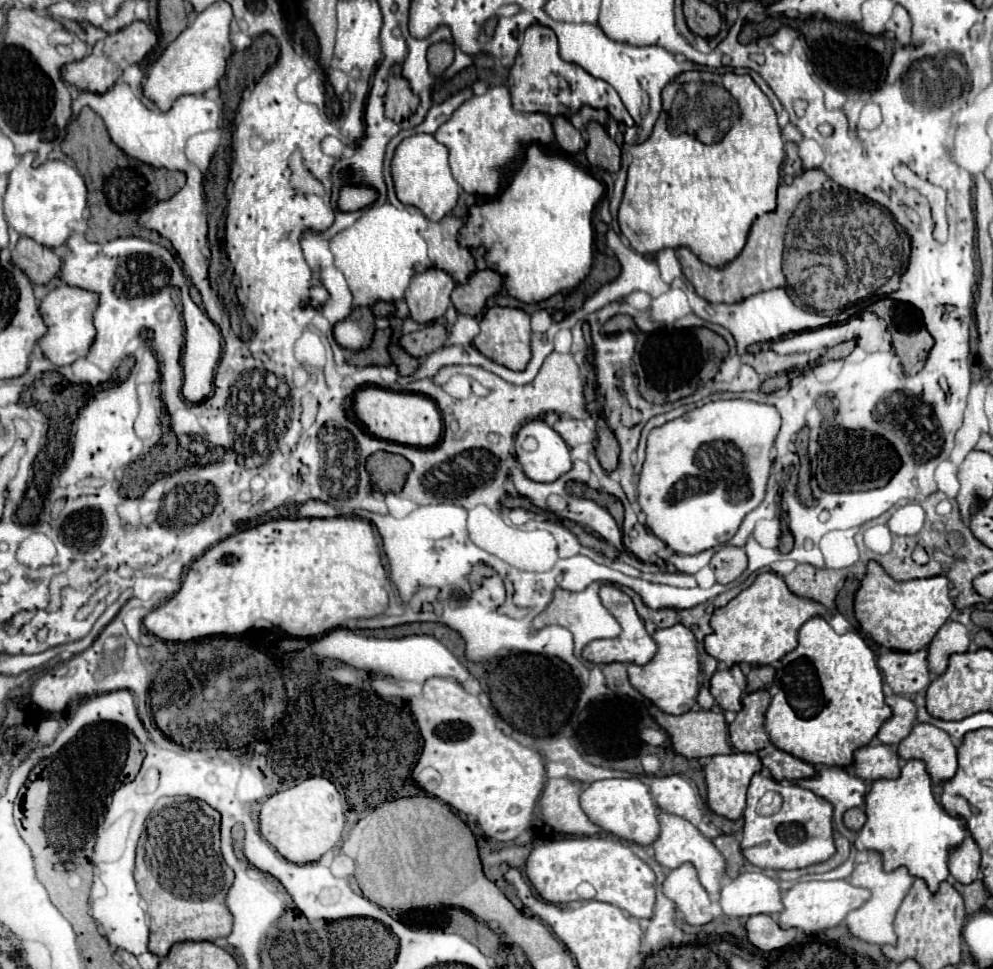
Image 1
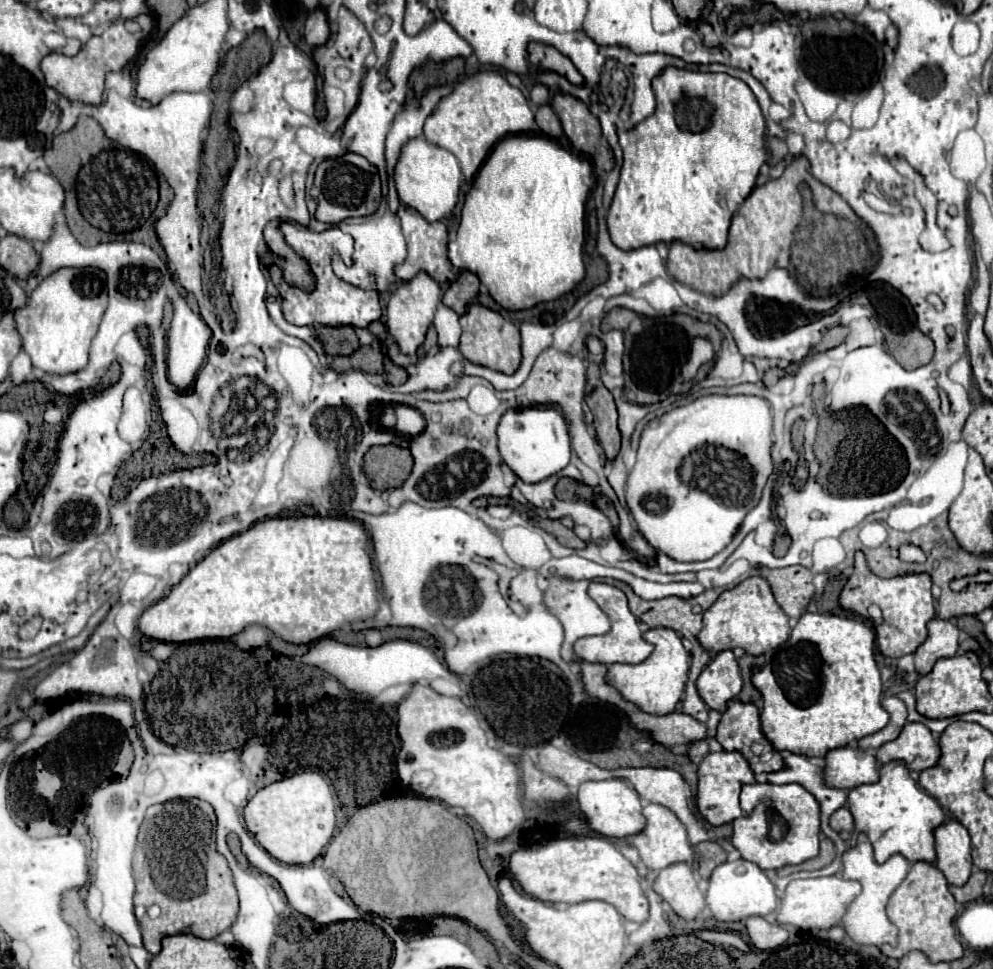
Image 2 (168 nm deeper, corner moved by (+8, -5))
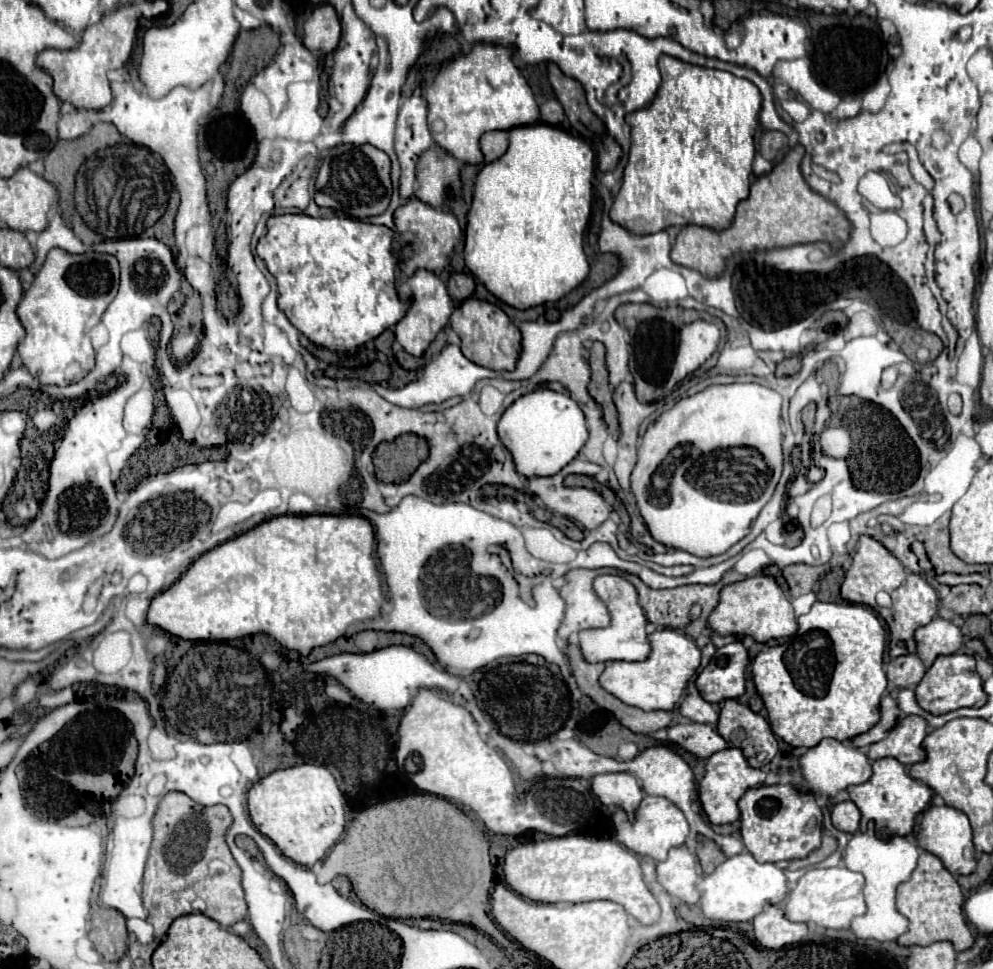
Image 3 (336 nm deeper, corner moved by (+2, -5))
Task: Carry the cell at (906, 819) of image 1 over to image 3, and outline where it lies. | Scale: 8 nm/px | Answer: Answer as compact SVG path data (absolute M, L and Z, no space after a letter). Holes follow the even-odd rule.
M881 758L873 762L873 776L863 784L849 786L847 792L851 796L851 802L855 802L855 806L861 810L861 824L873 820L877 834L885 838L913 834L917 826L917 816L921 816L925 808L931 806L933 798L933 790L923 782L911 778L905 766L895 758Z

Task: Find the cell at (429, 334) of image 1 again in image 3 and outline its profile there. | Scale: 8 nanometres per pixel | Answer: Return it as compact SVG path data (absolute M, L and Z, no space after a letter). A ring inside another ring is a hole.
M405 350L395 352L395 356L397 356L397 362L407 370L417 370L417 368L419 368L419 364L423 364L423 360L418 360L415 356L407 354Z

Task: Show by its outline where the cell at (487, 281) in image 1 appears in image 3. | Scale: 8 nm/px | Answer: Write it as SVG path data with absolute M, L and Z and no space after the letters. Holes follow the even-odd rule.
M453 274L447 281L447 290L453 304L459 306L463 300L473 296L475 292L475 278L471 274Z

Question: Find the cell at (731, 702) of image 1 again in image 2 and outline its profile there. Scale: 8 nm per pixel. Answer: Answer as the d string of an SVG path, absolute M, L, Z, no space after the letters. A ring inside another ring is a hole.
M723 650L713 656L713 660L703 668L703 672L697 678L697 690L703 702L723 712L727 708L727 702L739 694L741 690L741 672L737 658L731 650Z

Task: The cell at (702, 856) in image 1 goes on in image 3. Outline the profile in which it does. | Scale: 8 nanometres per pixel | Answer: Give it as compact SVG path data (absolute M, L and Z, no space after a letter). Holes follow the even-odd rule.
M655 796L643 798L633 822L629 822L625 812L621 808L617 808L613 814L613 824L615 824L617 840L621 844L625 844L635 854L653 858L655 862L663 862L667 858L667 852L673 846L683 846L689 836L689 824L687 824L685 816L681 814L681 810L673 802L669 802L667 798L655 798Z

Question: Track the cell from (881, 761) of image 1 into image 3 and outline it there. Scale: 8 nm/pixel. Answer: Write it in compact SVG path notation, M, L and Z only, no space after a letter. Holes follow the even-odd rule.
M825 738L815 748L809 748L807 754L803 754L799 758L799 764L801 764L801 774L809 784L809 792L821 794L825 798L833 798L837 792L841 792L853 784L867 782L873 774L871 760L867 758L867 754L863 754L859 748L853 748L845 742L831 740L831 738Z

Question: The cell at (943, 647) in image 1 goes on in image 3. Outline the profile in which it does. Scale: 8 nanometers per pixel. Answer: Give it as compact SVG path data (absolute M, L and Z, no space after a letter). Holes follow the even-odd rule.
M937 616L927 626L921 626L915 632L915 640L917 656L923 660L925 668L929 668L937 656L955 654L963 644L963 634L957 624Z

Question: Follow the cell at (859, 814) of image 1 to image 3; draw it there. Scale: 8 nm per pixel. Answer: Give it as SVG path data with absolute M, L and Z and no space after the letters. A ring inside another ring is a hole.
M847 800L847 802L841 802L841 804L835 804L833 810L831 810L831 818L833 818L833 826L841 832L857 832L859 830L859 808Z

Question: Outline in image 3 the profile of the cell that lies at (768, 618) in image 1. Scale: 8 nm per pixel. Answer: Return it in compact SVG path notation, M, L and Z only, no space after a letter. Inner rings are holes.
M753 576L721 590L721 600L709 616L709 628L719 636L751 636L755 642L765 644L769 640L793 636L797 632L797 618L793 614L791 602L775 578Z

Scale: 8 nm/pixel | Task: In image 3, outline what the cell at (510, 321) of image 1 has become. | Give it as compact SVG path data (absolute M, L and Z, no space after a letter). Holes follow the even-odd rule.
M467 298L463 304L459 304L451 314L451 326L461 336L461 352L475 364L491 368L491 370L515 370L517 360L521 356L521 332L519 328L509 320L509 316L477 298Z

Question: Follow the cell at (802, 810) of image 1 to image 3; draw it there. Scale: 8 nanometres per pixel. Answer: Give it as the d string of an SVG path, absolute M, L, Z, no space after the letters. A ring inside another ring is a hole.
M793 784L757 786L753 790L747 790L739 800L739 810L743 842L753 858L757 858L757 862L807 858L821 846L821 808L811 792L803 792Z

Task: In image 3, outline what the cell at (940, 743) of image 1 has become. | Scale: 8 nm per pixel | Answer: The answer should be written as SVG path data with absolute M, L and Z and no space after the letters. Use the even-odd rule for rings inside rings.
M905 716L889 732L889 736L873 746L869 746L867 756L871 762L881 758L897 758L905 766L913 766L927 758L923 740L927 738L927 722L921 716Z

